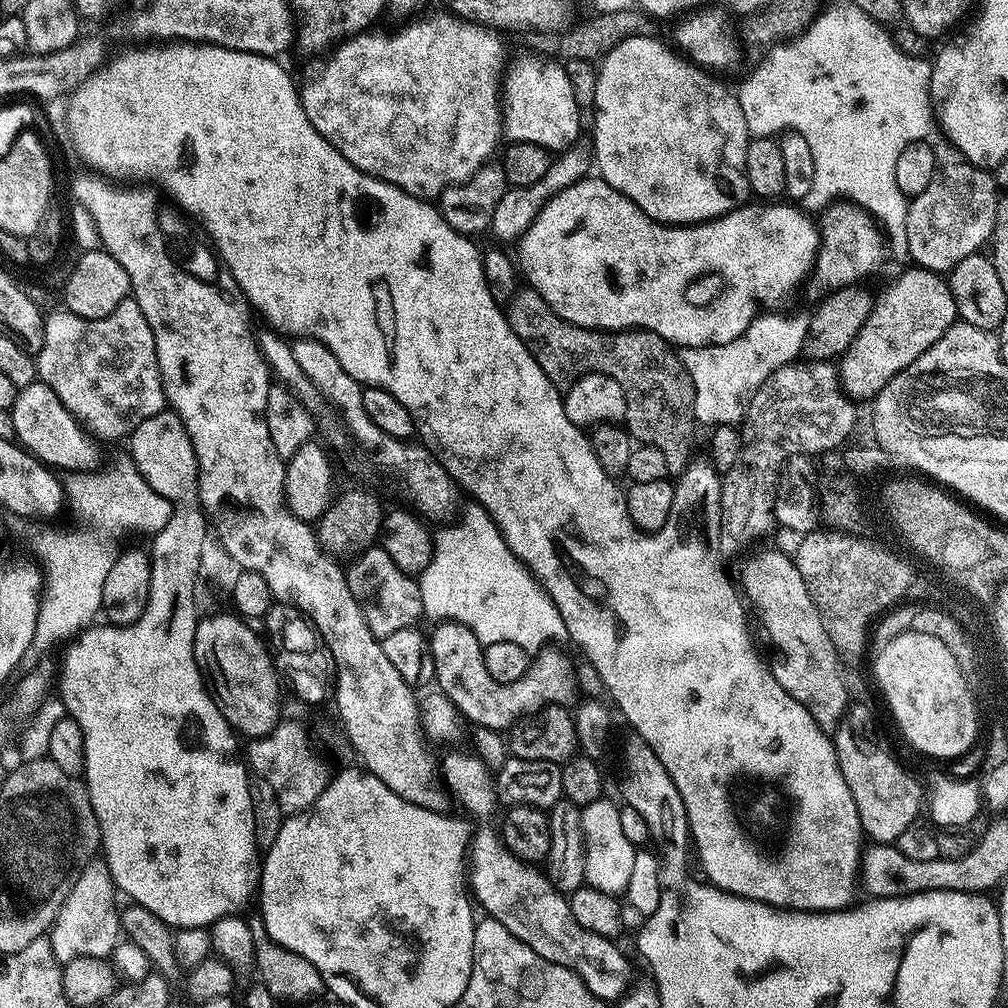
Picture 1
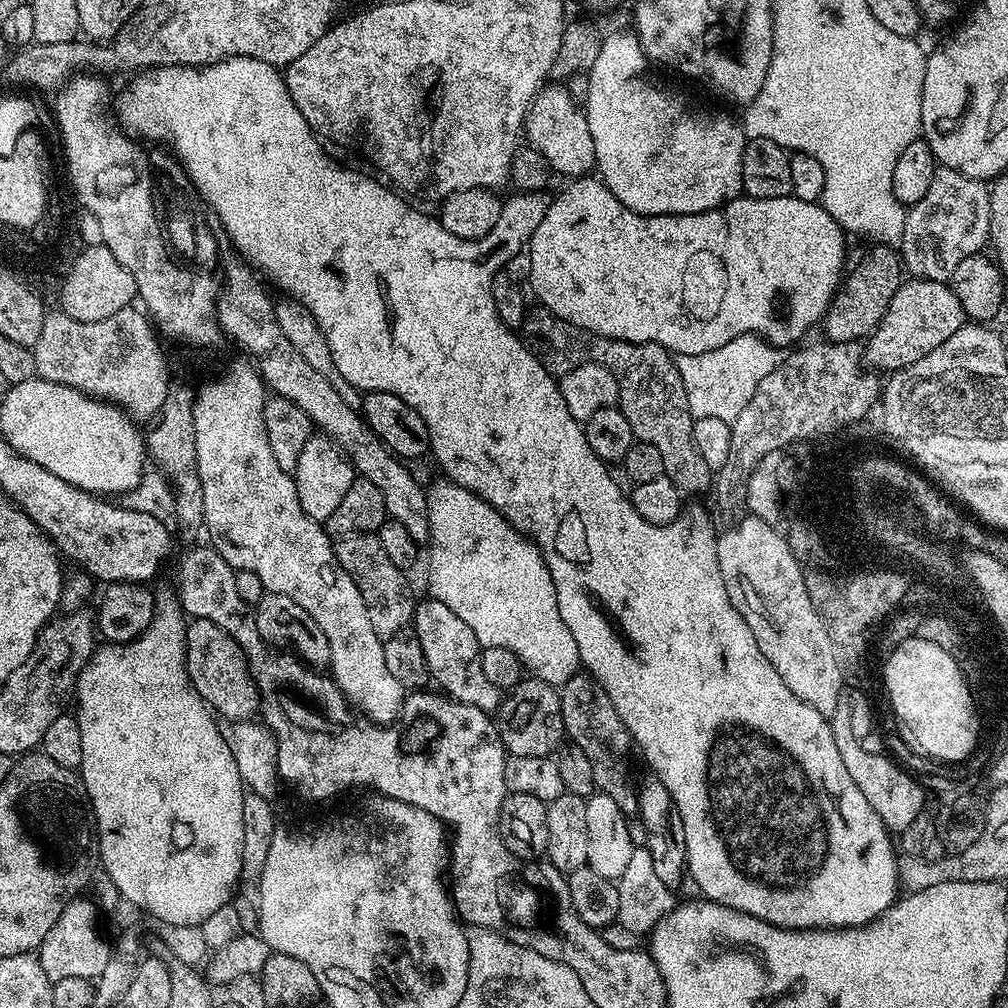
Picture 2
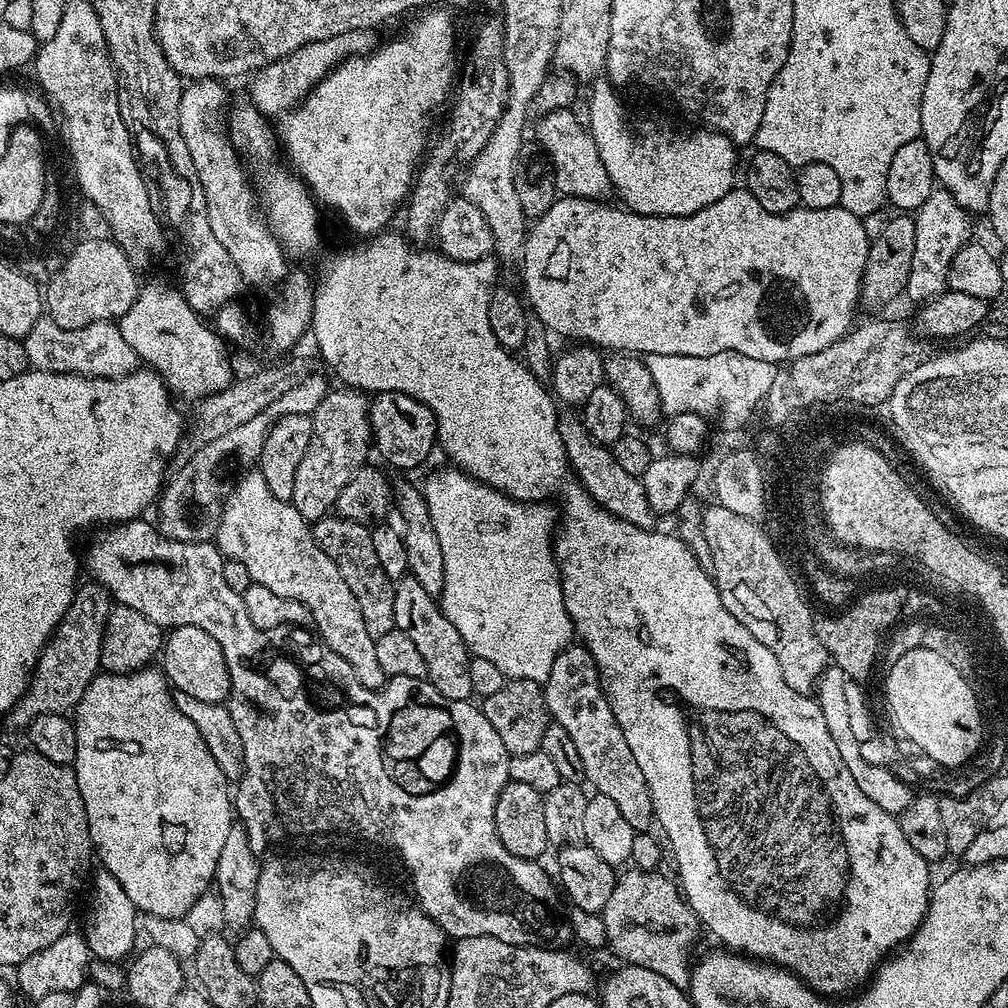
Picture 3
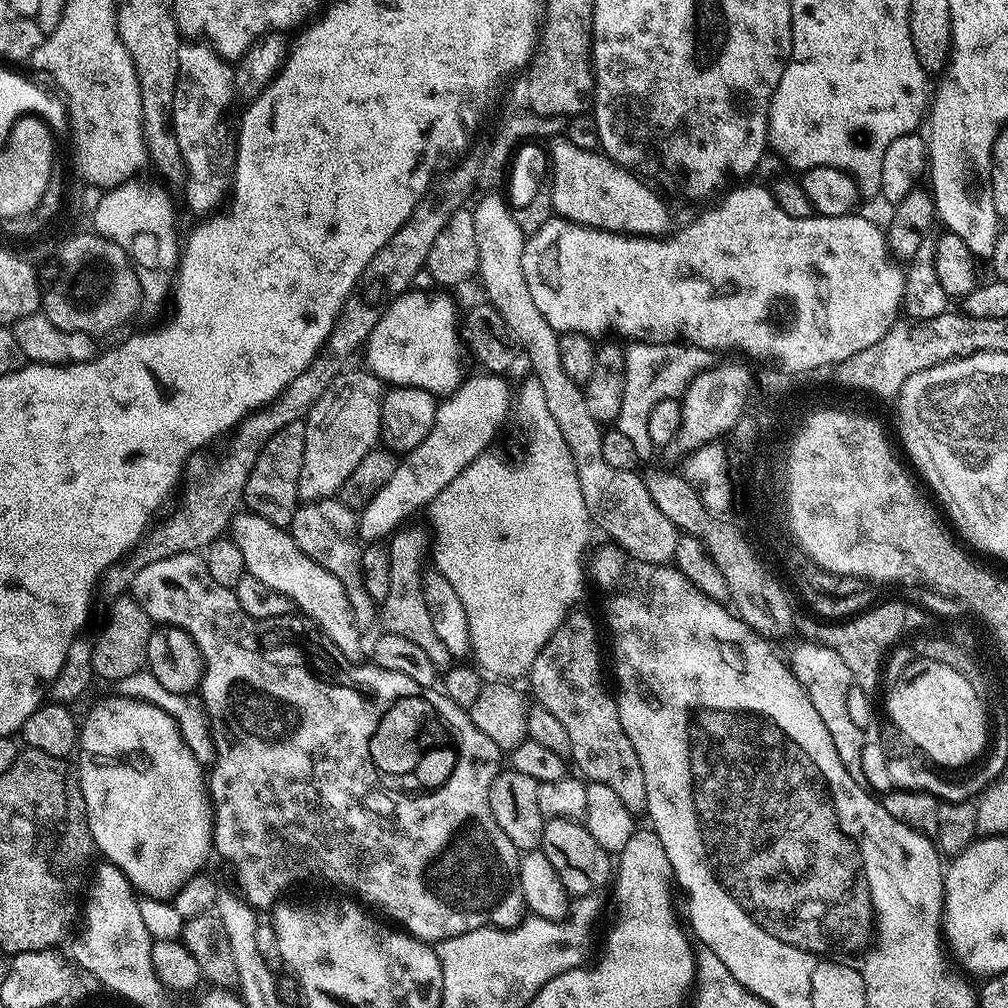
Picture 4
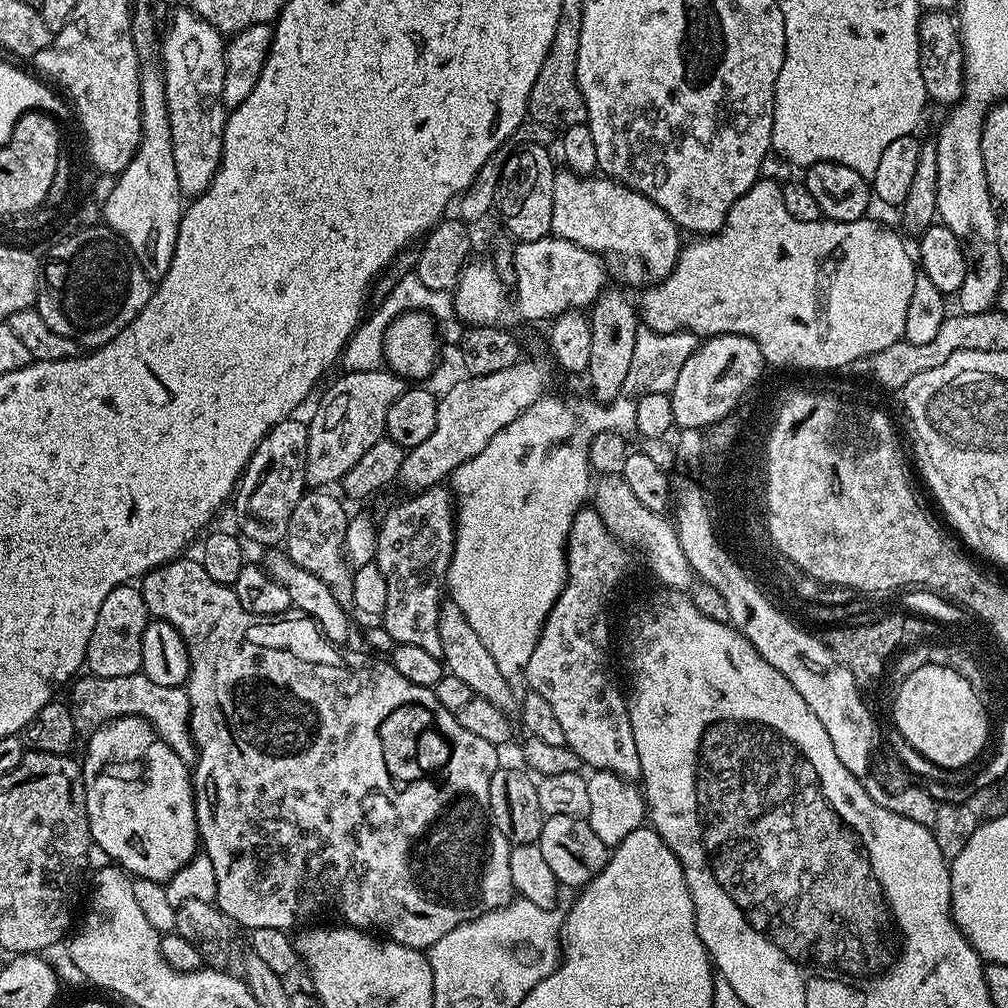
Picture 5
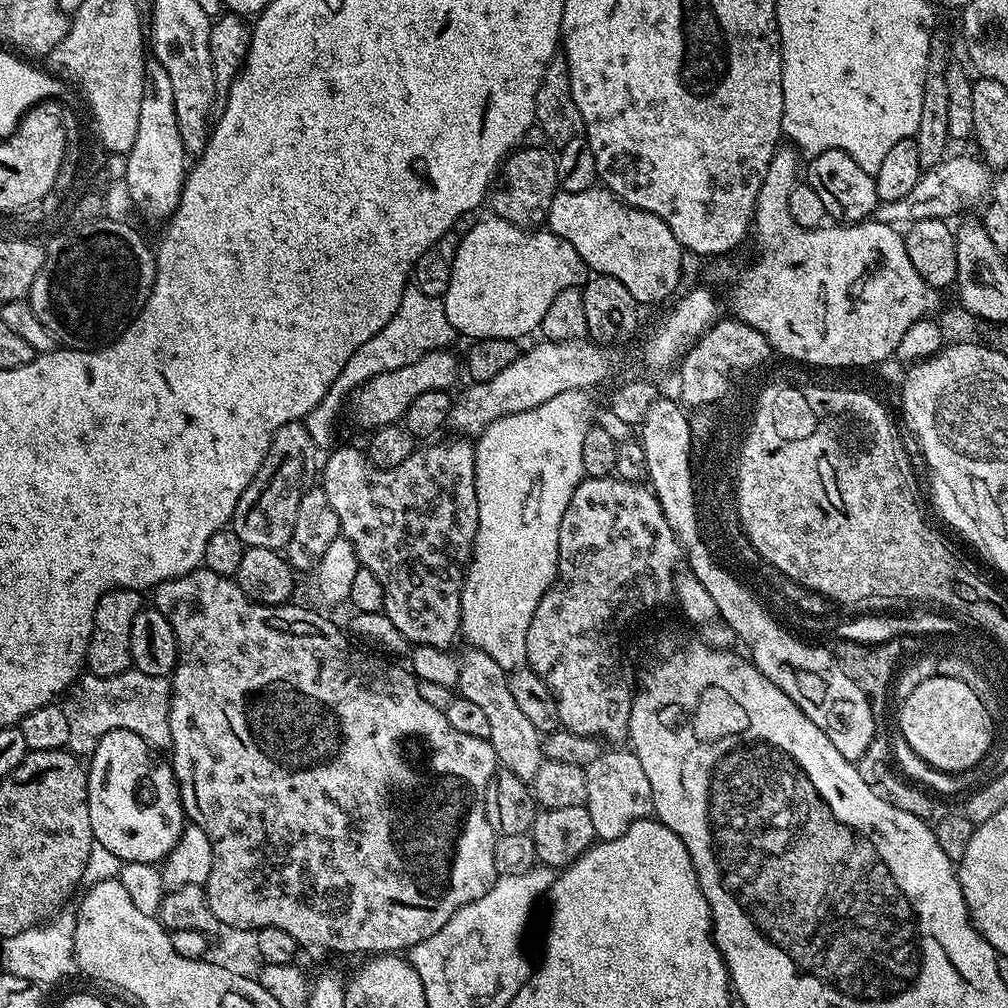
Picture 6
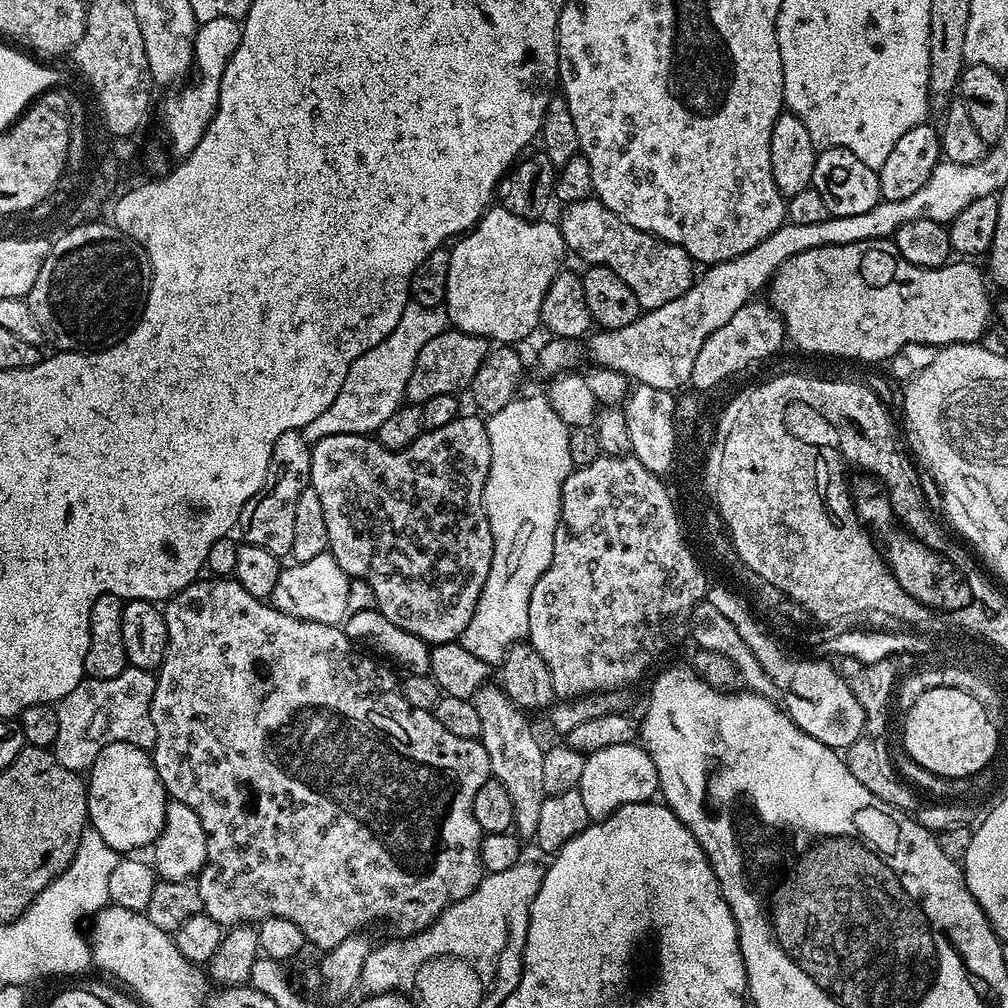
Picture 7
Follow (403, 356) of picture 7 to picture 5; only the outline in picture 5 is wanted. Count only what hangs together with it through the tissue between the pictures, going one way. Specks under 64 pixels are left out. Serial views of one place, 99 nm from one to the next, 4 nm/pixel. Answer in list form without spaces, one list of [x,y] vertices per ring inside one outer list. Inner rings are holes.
[[[408,270],[408,273],[393,286],[392,290],[385,296],[384,301],[371,312],[370,315],[356,329],[356,333],[349,338],[348,345],[340,353],[338,361],[339,367],[344,372],[365,372],[380,368],[385,363],[384,359],[384,339],[386,330],[404,312],[428,312],[438,325],[439,333],[445,345],[459,345],[464,339],[466,331],[465,325],[456,316],[456,305],[452,292],[442,290],[430,290],[430,286],[422,283],[422,278],[418,278],[415,271]]]

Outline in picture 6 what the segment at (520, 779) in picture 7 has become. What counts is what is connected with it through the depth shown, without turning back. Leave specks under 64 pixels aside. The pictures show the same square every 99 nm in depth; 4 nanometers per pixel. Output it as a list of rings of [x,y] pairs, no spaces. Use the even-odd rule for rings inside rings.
[[[468,646],[464,653],[459,653],[460,669],[456,688],[459,695],[465,696],[474,706],[486,714],[486,722],[490,722],[488,740],[496,755],[499,767],[510,770],[510,774],[518,774],[526,782],[531,782],[534,774],[538,774],[538,766],[544,761],[540,750],[542,733],[522,715],[522,710],[514,703],[508,685],[508,672],[490,658],[482,650]]]

